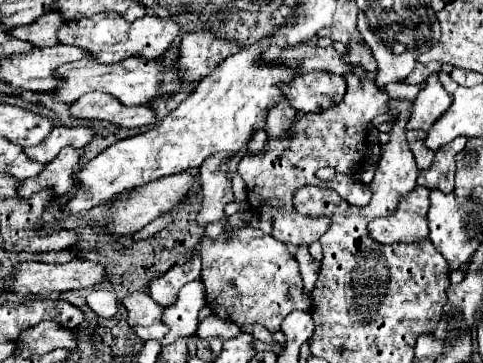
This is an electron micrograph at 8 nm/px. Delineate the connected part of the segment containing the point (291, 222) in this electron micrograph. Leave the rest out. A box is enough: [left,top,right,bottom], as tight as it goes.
[239,73,389,247]

